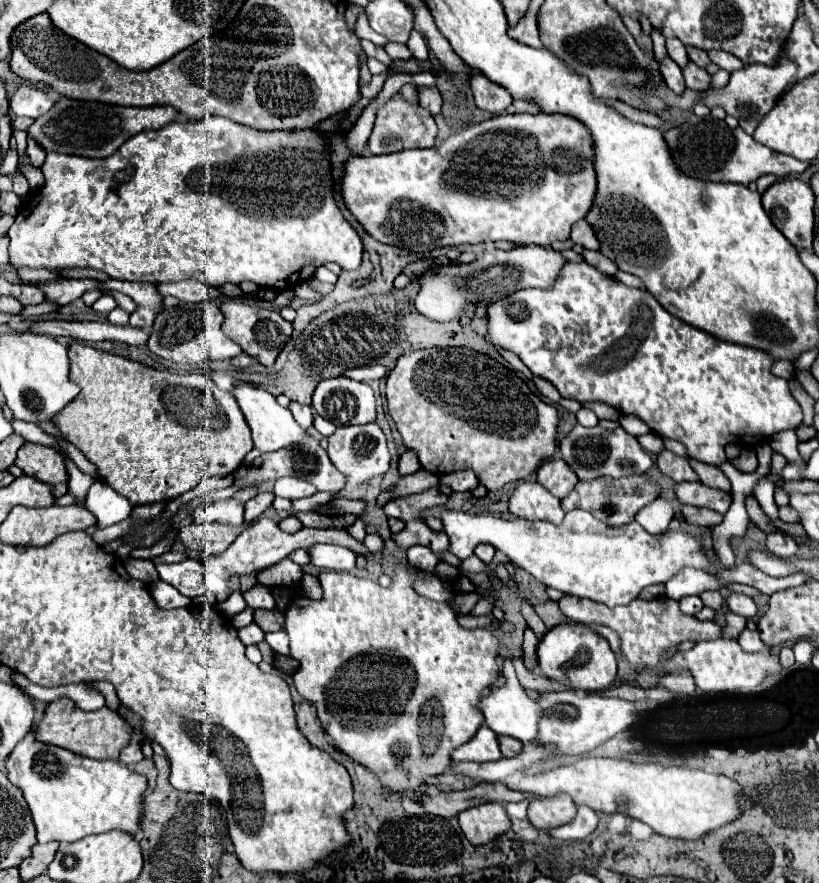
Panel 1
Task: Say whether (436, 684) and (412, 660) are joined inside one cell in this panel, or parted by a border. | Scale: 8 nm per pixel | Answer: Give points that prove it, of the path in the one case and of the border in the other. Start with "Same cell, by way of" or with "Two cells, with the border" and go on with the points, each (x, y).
Same cell, by way of (424, 672)

